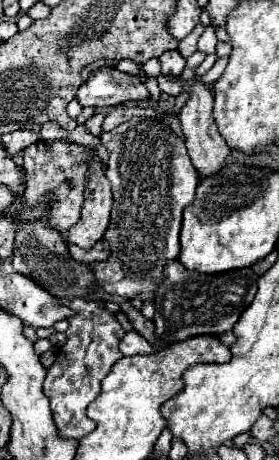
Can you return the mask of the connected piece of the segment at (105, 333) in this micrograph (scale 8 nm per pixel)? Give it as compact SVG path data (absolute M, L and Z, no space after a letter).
M74 298L58 302L62 306L80 308L80 312L70 316L68 320L70 326L66 330L66 344L60 348L54 364L47 369L46 396L50 400L52 418L56 422L58 434L62 438L74 438L80 442L96 428L96 422L92 422L86 416L86 408L100 396L100 382L106 378L110 368L122 358L118 344L126 332L118 324L116 314L106 310L104 300Z

